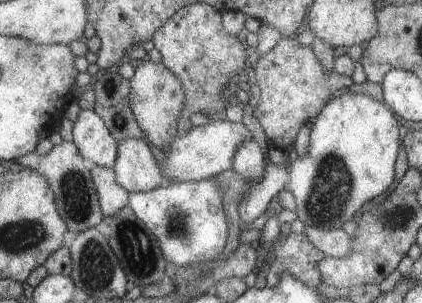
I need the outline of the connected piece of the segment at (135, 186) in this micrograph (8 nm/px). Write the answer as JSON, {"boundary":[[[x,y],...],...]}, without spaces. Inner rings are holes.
{"boundary":[[[128,138],[118,142],[111,169],[115,183],[127,193],[146,192],[165,184],[143,138]]]}

